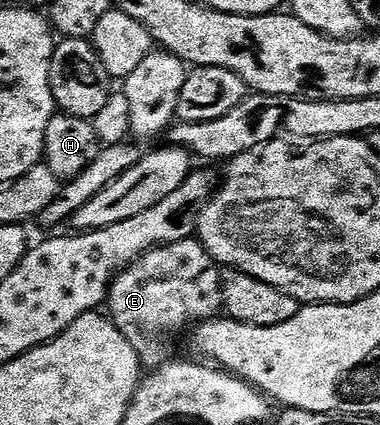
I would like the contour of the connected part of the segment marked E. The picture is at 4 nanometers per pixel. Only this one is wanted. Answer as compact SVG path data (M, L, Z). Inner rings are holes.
M197 238L162 244L159 248L146 252L139 260L134 260L114 277L108 293L109 308L108 318L124 334L124 338L132 342L138 352L141 367L146 370L161 368L171 359L170 336L178 336L186 327L189 329L191 326L197 326L203 320L213 320L223 311L220 265Z

